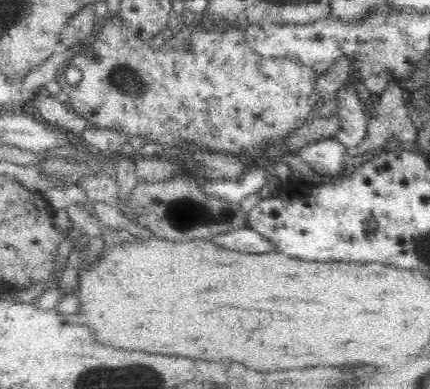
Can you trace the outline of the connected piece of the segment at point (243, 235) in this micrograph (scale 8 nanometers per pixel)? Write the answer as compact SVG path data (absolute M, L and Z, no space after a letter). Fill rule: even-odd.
M251 227L233 229L227 233L217 233L211 242L225 249L235 249L241 253L271 253L276 251L273 241L261 235Z

